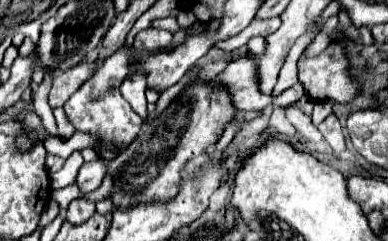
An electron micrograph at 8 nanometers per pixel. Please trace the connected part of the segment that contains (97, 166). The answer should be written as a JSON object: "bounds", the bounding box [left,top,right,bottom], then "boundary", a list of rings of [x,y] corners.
{"bounds":[76,158,106,194],"boundary":[[[96,158],[96,160],[92,160],[92,162],[86,162],[86,164],[80,168],[76,182],[78,182],[80,190],[82,190],[84,194],[88,194],[88,192],[94,192],[96,188],[100,188],[104,176],[106,176],[106,162],[104,162],[102,158]]]}

